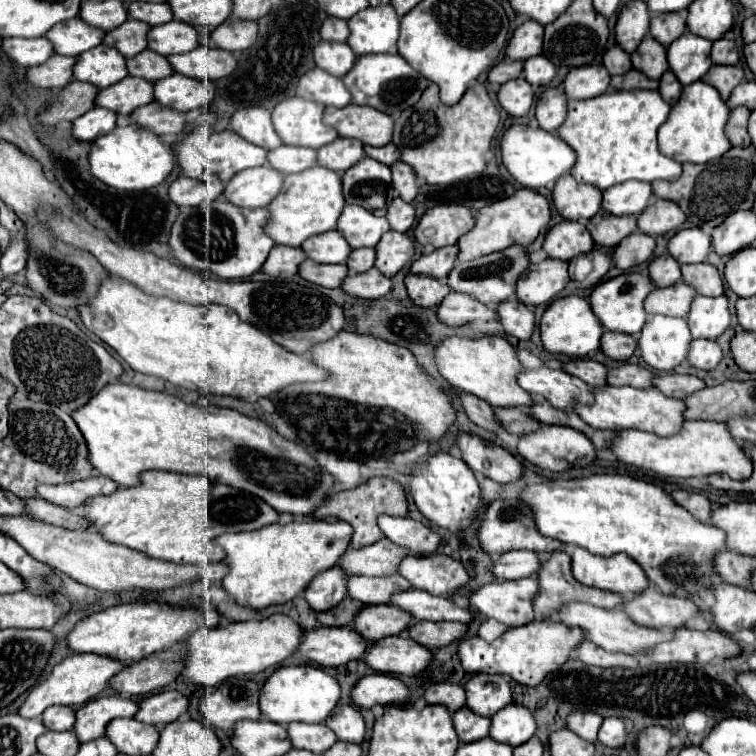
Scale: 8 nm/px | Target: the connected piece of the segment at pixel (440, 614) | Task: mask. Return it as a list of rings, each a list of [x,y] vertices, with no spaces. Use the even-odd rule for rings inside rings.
[[[410,589],[396,593],[392,597],[392,605],[408,611],[414,615],[418,621],[462,621],[462,623],[472,623],[472,613],[468,609],[458,607],[452,599],[448,597],[434,597],[426,591]]]

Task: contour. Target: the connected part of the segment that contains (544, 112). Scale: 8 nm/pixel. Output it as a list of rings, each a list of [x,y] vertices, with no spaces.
[[[562,87],[546,89],[536,101],[536,121],[544,131],[556,131],[558,125],[566,119],[566,95]]]

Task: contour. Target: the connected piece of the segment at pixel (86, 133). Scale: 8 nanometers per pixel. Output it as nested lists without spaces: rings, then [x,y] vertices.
[[[94,107],[82,117],[72,121],[72,137],[78,141],[94,141],[98,135],[106,135],[116,127],[114,111],[106,111],[102,107]]]

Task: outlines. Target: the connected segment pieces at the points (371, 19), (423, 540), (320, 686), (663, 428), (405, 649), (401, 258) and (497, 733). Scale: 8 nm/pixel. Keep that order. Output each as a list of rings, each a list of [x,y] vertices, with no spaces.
[[[392,5],[366,7],[348,21],[350,49],[356,55],[396,53],[400,33],[400,17]]]
[[[378,517],[378,527],[384,531],[388,539],[394,543],[408,547],[412,551],[420,551],[424,555],[434,555],[440,547],[440,535],[426,527],[420,521],[414,521],[410,517]]]
[[[284,665],[284,667],[278,667],[266,679],[262,693],[260,693],[260,711],[268,721],[274,721],[274,723],[280,723],[280,725],[288,725],[292,721],[322,723],[330,715],[330,711],[336,707],[338,699],[340,699],[340,687],[338,687],[336,679],[330,677],[328,673],[324,673],[322,669],[316,669],[316,667],[310,667],[310,665]]]
[[[602,387],[594,389],[596,403],[590,407],[576,407],[576,413],[592,427],[596,429],[610,429],[610,431],[624,431],[624,429],[640,429],[650,431],[656,435],[676,435],[686,417],[686,403],[680,399],[666,397],[660,389],[648,387],[648,389],[634,389],[634,387]]]
[[[386,637],[370,643],[364,661],[380,673],[418,677],[432,661],[432,651],[408,637]]]
[[[386,231],[386,235],[382,235],[374,249],[376,249],[374,267],[386,277],[394,277],[412,259],[414,241],[406,233]]]
[[[510,703],[502,707],[490,721],[490,737],[512,747],[528,741],[536,733],[536,721],[522,705]]]

